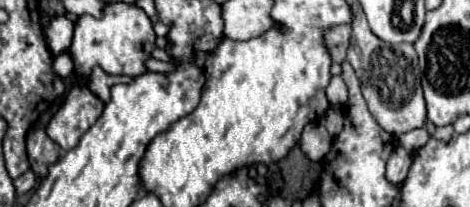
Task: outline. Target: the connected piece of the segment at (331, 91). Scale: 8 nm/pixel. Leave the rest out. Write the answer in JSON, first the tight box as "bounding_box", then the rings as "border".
{"bounding_box":[327,75,347,105],"border":[[[339,75],[331,77],[331,83],[327,85],[327,99],[331,105],[343,105],[347,101],[347,87]]]}

